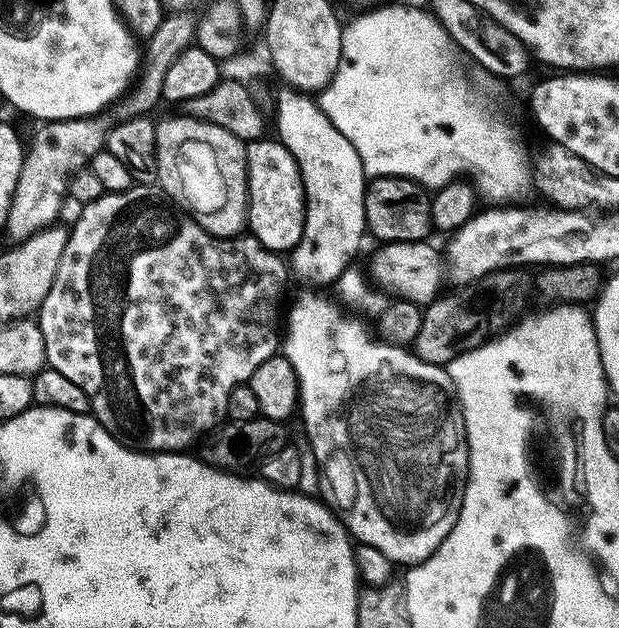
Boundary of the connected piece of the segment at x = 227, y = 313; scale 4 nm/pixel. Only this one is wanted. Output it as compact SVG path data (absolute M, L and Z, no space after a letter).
M132 185L124 191L108 191L101 197L97 197L97 201L82 204L79 220L75 223L75 228L70 228L67 244L65 245L65 253L61 253L61 261L57 265L57 277L53 277L53 285L49 289L49 293L45 297L45 301L39 306L37 312L37 322L41 333L45 337L45 353L47 354L46 366L57 367L60 369L69 369L69 374L73 381L86 384L87 380L87 363L99 363L99 384L96 385L95 391L91 395L91 411L93 412L99 423L108 431L110 435L115 436L120 443L127 444L128 447L142 449L148 453L183 453L188 450L190 443L198 444L204 438L203 434L214 432L227 419L227 406L229 405L229 393L233 393L233 389L239 383L245 383L250 380L252 373L257 369L257 365L261 365L261 361L267 361L269 357L273 357L281 347L281 311L279 315L279 302L283 299L283 294L287 291L287 275L289 279L289 267L285 262L282 254L276 253L268 249L265 245L261 245L261 241L257 241L255 236L250 233L240 234L238 237L230 239L221 239L218 235L210 235L194 217L184 213L182 210L174 211L171 207L159 203L156 207L150 207L147 204L148 188L143 185Z

